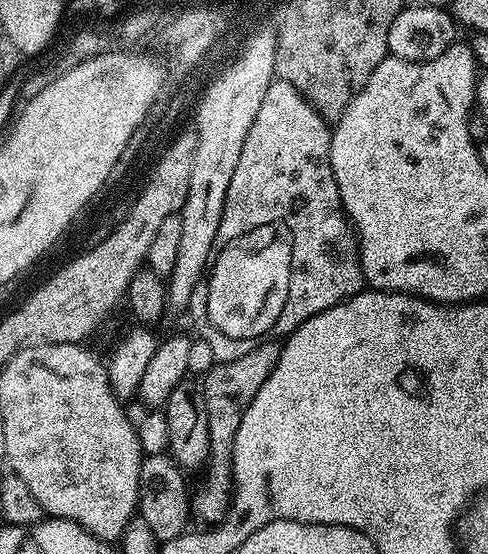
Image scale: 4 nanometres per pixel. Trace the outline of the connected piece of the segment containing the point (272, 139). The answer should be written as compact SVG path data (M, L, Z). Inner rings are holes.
M278 79L271 82L269 91L265 91L265 100L257 111L257 119L253 119L253 127L249 127L249 135L245 135L241 160L233 171L233 179L229 179L229 195L225 195L225 211L221 215L221 227L217 227L217 239L213 239L213 251L209 251L207 270L197 283L189 306L191 321L199 332L196 333L198 340L209 343L216 362L241 359L245 351L253 351L253 347L263 341L286 338L287 334L313 315L339 305L364 288L357 234L343 210L337 179L331 166L332 132L332 126L299 94L297 87ZM267 221L285 221L287 225L287 289L283 297L283 315L279 321L269 327L259 327L255 323L257 317L255 309L251 311L251 303L239 303L237 269L215 269L219 261L213 259L221 259L223 253L235 245L233 237Z

